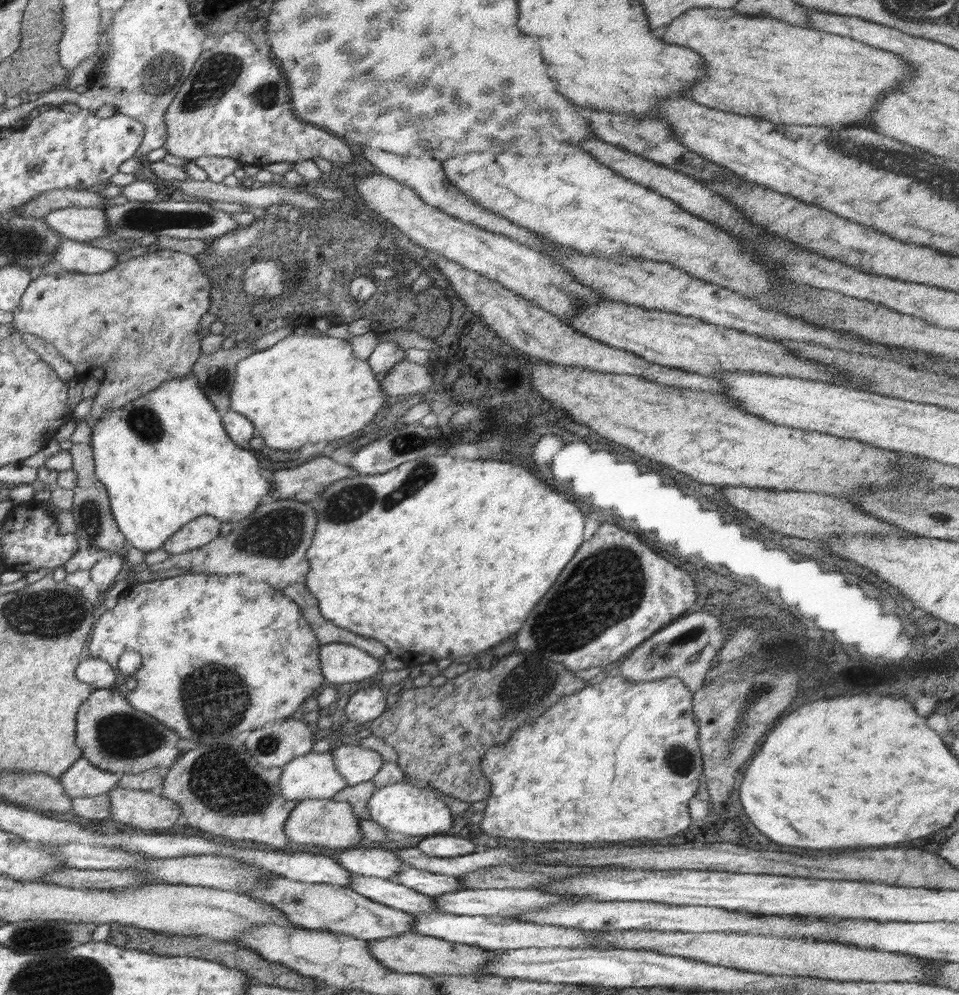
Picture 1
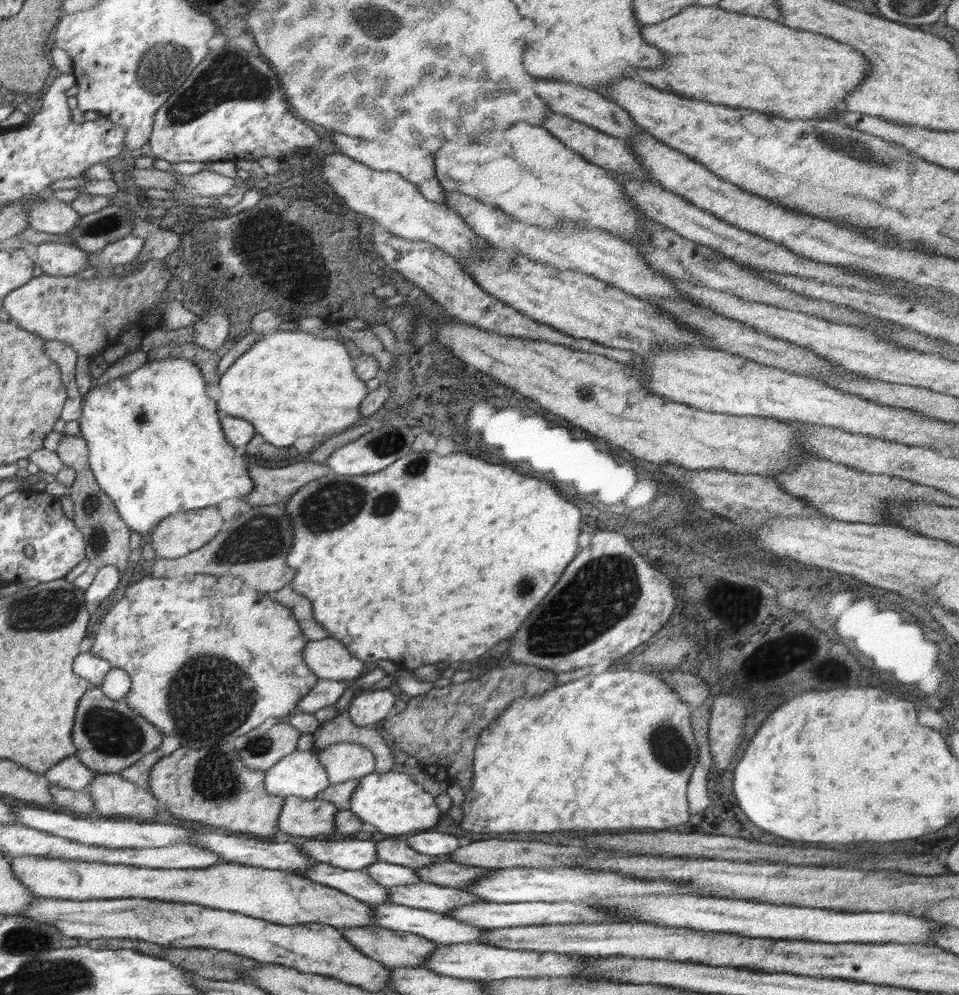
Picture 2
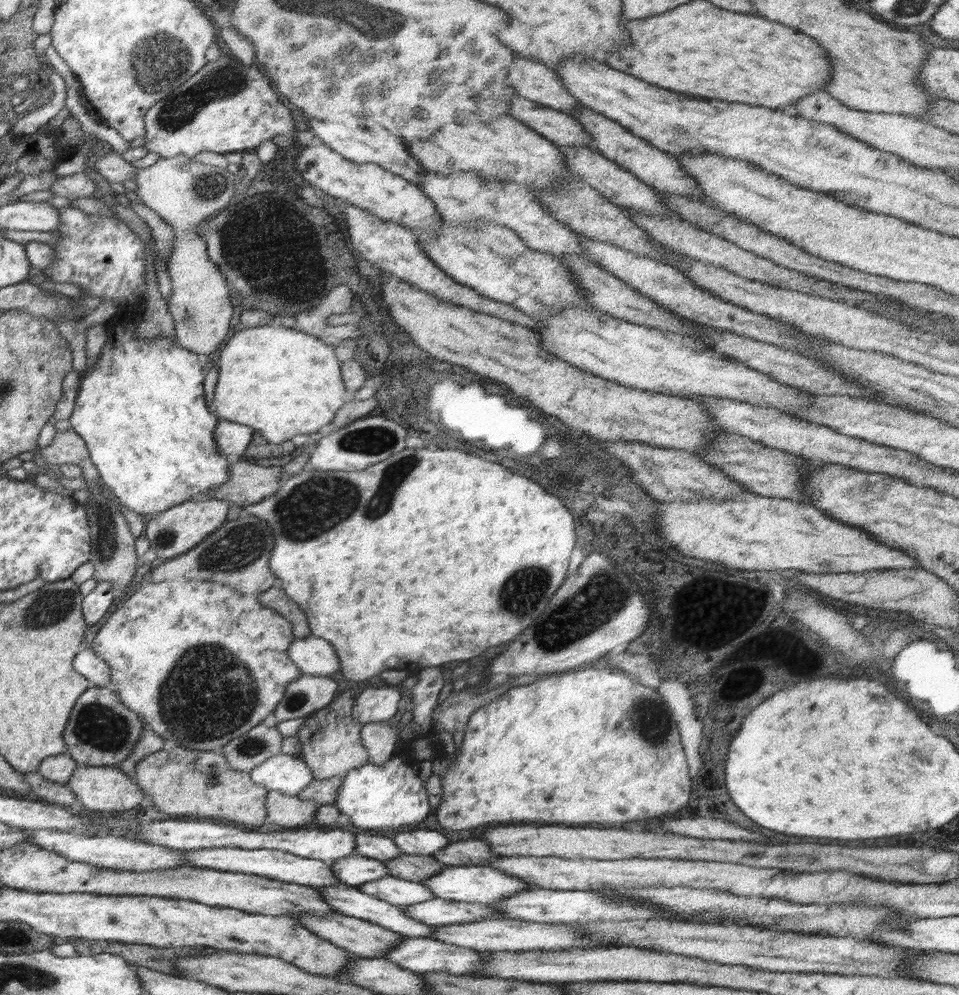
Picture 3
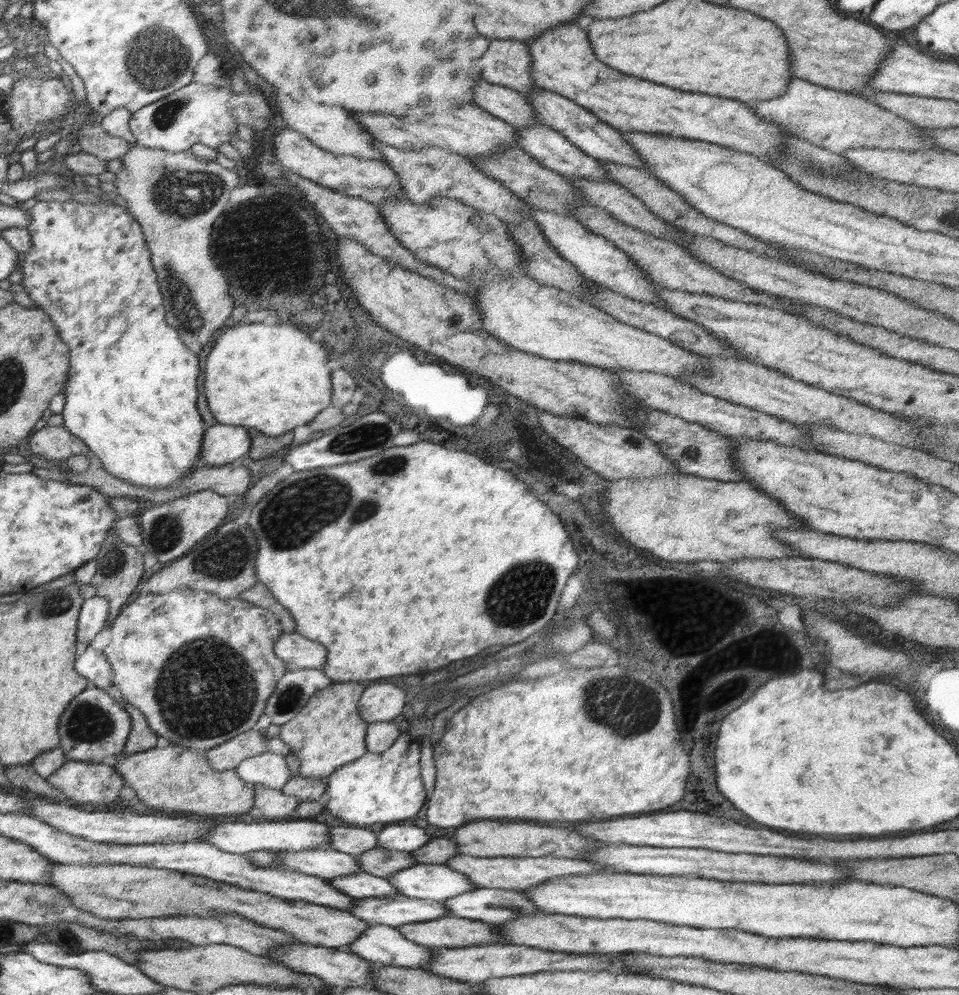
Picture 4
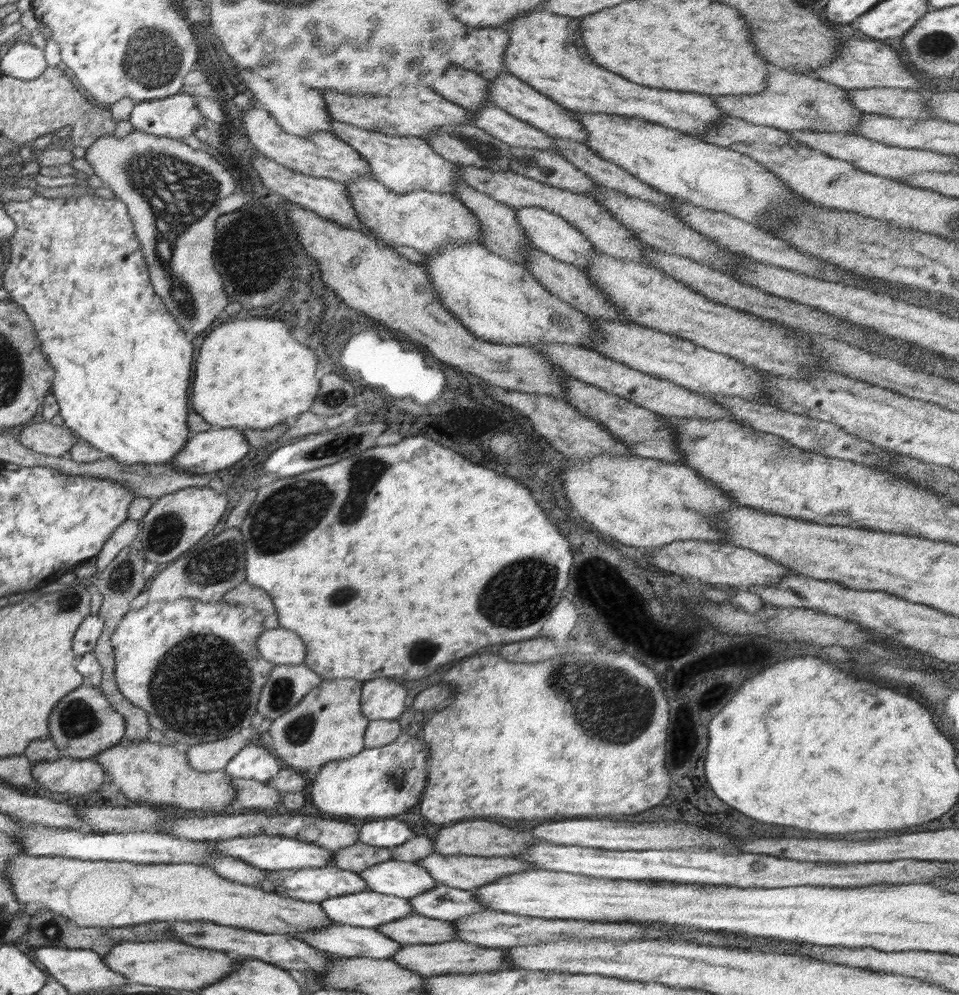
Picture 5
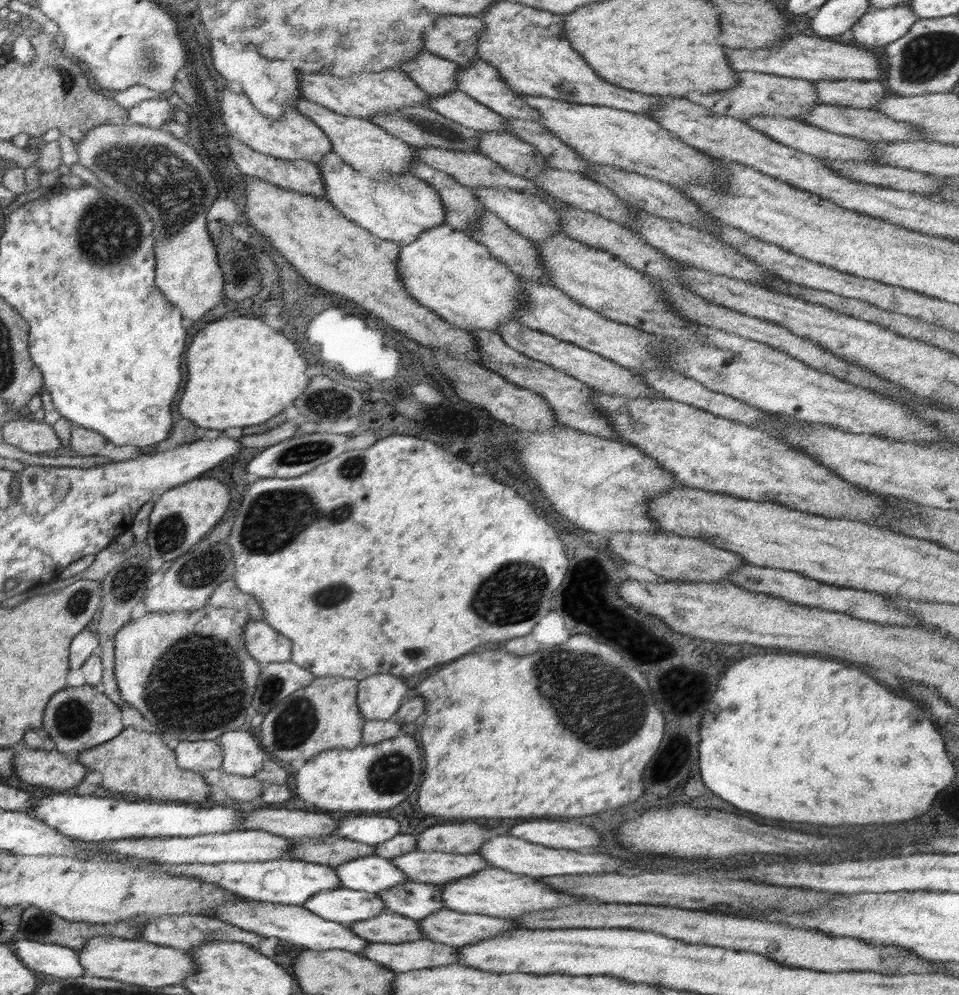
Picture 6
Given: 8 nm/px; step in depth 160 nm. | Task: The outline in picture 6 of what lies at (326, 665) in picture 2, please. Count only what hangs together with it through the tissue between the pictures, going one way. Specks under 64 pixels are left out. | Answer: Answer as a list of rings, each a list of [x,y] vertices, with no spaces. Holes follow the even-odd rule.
[[[262,619],[247,622],[243,645],[258,662],[267,664],[290,661],[292,641]]]

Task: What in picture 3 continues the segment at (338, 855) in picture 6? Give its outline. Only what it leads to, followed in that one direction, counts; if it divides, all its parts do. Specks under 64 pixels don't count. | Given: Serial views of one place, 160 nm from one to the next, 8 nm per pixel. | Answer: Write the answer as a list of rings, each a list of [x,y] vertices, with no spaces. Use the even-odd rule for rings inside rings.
[[[402,853],[391,859],[384,861],[388,875],[412,882],[420,883],[434,874],[440,874],[440,870],[448,868],[448,866],[436,861],[431,855]]]

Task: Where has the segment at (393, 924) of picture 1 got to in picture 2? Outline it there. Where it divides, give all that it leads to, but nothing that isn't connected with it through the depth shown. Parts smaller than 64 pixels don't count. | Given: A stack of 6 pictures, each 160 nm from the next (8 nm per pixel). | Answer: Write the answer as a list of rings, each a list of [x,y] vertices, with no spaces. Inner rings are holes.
[[[41,856],[13,857],[11,870],[35,896],[90,900],[147,898],[194,903],[284,925],[320,923],[338,929],[376,925],[371,905],[300,875],[258,866],[219,863],[206,869],[156,869]]]

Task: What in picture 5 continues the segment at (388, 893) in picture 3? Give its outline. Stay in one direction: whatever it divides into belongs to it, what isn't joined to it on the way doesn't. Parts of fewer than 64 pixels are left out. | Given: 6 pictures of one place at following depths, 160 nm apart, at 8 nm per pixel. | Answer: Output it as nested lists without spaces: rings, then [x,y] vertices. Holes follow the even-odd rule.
[[[334,866],[324,868],[304,868],[304,870],[268,870],[267,879],[258,886],[260,889],[278,893],[280,896],[297,898],[304,902],[322,902],[324,899],[345,894],[354,894],[367,890],[364,879],[360,874],[350,870],[341,870]]]

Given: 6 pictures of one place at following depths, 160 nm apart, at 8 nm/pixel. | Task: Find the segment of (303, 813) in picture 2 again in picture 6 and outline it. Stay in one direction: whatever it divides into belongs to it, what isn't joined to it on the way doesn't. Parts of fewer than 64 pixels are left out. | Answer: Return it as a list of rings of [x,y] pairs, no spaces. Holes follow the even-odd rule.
[[[221,767],[198,772],[206,778],[208,785],[223,797],[229,797],[236,801],[259,800],[260,794],[264,794],[265,787],[259,779],[246,775],[234,775],[225,773]]]

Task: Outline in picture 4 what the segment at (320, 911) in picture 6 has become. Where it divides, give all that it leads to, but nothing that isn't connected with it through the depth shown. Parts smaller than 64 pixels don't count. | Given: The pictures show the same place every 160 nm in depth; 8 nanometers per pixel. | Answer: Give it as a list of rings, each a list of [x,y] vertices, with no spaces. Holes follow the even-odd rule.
[[[404,895],[356,899],[355,905],[348,911],[370,925],[390,927],[451,916],[442,900],[410,898]]]

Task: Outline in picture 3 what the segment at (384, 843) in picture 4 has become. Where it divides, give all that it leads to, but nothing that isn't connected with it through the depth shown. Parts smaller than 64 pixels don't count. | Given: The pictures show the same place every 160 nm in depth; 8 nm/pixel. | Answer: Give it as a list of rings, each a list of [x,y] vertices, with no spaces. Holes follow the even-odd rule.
[[[417,829],[399,832],[393,838],[393,843],[406,854],[431,855],[443,849],[450,841],[439,831],[431,829]]]

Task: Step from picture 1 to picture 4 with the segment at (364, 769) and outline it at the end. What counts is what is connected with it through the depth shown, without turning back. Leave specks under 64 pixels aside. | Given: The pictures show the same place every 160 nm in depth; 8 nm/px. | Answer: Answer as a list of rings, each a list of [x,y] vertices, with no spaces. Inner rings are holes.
[[[360,681],[332,682],[328,688],[315,692],[290,722],[280,725],[280,738],[290,747],[290,752],[300,761],[299,774],[303,777],[330,776],[341,766],[355,762],[367,752],[365,746],[366,732],[369,724],[358,715],[358,701],[362,696],[364,685]]]

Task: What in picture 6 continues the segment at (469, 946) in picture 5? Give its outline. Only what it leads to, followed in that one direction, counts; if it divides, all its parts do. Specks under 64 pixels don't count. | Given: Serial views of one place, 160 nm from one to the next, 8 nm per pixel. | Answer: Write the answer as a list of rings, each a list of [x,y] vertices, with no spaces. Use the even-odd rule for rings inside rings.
[[[420,939],[401,943],[370,943],[361,954],[396,973],[459,963],[459,947]]]

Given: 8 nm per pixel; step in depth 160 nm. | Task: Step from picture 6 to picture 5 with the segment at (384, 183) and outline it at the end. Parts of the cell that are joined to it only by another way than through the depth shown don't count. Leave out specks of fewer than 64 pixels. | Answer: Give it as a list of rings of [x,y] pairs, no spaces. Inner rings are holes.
[[[358,177],[345,187],[358,220],[386,245],[408,246],[432,256],[448,244],[482,244],[477,218],[454,194],[416,188],[412,192],[398,194],[370,177]]]

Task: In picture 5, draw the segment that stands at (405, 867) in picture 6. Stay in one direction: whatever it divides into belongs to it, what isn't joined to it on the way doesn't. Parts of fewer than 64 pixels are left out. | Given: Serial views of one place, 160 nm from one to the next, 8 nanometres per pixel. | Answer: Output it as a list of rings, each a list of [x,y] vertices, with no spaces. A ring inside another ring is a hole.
[[[430,853],[428,856],[418,860],[418,865],[424,867],[430,877],[442,885],[452,888],[460,888],[462,890],[473,890],[479,886],[484,886],[486,883],[495,881],[496,879],[536,869],[534,865],[526,863],[514,856],[493,856],[479,857],[468,855],[444,855],[440,853]]]

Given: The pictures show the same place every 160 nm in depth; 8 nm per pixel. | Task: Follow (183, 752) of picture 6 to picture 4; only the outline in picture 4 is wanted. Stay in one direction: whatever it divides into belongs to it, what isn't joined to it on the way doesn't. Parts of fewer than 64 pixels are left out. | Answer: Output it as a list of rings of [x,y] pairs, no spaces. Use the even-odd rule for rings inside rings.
[[[248,730],[248,733],[240,734],[239,737],[230,739],[224,744],[204,752],[204,754],[208,756],[208,763],[214,770],[235,769],[246,758],[268,752],[269,748],[266,746],[268,740],[270,738],[264,733]]]

